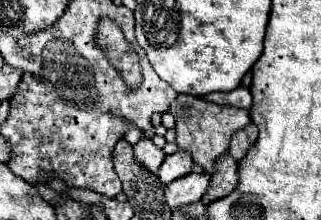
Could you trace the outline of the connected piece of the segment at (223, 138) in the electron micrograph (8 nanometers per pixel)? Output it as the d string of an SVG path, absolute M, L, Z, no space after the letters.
M178 95L170 105L170 113L176 119L176 143L182 151L190 151L194 163L202 165L206 173L212 173L214 161L228 151L232 131L238 131L250 123L250 113L246 109L216 105L192 95Z

